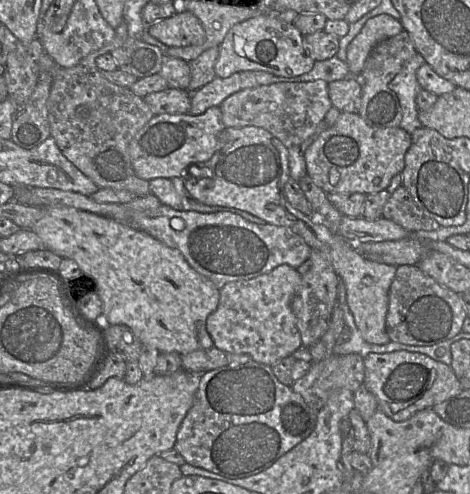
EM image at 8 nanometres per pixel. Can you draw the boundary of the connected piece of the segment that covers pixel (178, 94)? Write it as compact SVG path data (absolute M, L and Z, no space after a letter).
M167 88L146 95L144 101L154 115L185 114L191 107L191 93L185 89Z

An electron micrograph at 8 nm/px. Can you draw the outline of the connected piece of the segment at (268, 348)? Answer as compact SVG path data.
M282 264L254 278L225 284L216 310L206 319L206 330L214 346L228 353L249 355L253 361L272 367L300 349L301 335L291 301L301 278L297 269Z

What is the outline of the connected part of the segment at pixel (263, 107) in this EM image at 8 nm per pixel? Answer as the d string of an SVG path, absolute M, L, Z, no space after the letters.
M313 80L307 82L278 82L243 89L228 96L221 103L220 108L222 121L227 128L241 128L246 126L261 127L269 131L289 148L291 146L300 146L307 138L322 128L325 115L332 106L328 95L328 83L324 80Z

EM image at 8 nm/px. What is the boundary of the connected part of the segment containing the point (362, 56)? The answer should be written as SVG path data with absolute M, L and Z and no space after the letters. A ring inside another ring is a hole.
M380 14L370 18L347 47L346 63L350 74L361 74L371 51L380 42L403 30L401 22L388 14Z

